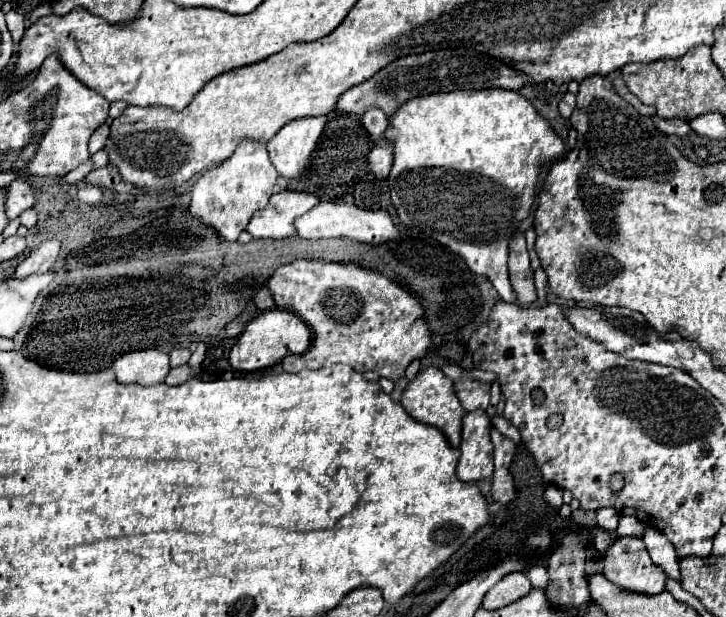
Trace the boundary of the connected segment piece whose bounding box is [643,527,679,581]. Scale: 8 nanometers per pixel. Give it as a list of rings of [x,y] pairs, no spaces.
[[[645,529],[645,547],[653,559],[653,563],[657,563],[669,577],[677,579],[679,581],[679,557],[675,555],[675,549],[671,545],[671,541],[661,535],[659,531],[655,529]]]

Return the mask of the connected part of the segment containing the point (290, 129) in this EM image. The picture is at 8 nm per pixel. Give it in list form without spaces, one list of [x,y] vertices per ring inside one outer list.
[[[307,117],[287,123],[269,143],[267,151],[277,173],[285,179],[299,179],[311,161],[311,153],[325,129],[327,117]]]

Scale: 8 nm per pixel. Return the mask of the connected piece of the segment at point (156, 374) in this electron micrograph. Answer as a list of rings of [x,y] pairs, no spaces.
[[[157,349],[131,351],[115,359],[113,371],[119,383],[159,385],[169,373],[169,355]]]

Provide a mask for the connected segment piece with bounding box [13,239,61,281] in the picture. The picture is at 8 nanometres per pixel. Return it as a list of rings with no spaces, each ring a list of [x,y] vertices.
[[[57,239],[41,243],[25,261],[19,263],[19,267],[17,267],[13,277],[21,281],[23,277],[33,275],[33,273],[47,273],[53,267],[59,249],[61,249],[61,243]]]

